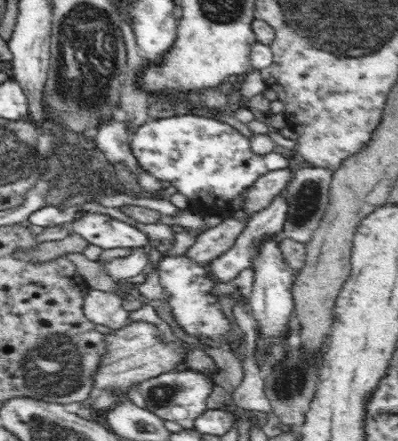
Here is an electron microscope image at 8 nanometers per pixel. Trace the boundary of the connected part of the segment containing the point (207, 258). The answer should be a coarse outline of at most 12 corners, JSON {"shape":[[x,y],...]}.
{"shape":[[226,216],[187,249],[196,263],[209,263],[234,246],[246,220]]}

